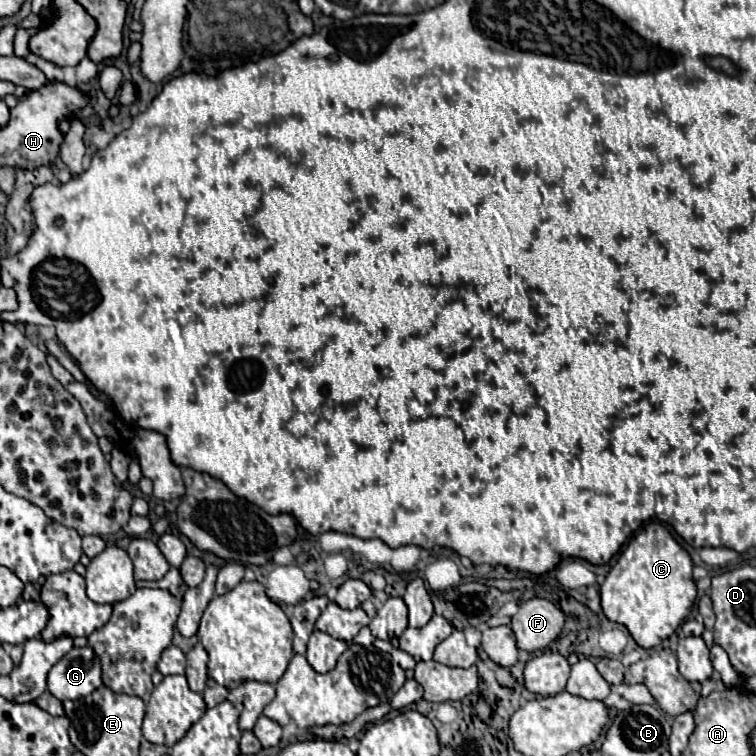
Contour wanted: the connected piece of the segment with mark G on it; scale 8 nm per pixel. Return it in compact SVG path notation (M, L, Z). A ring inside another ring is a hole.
M73 647L47 677L47 689L59 699L79 699L101 687L101 665L91 647Z

